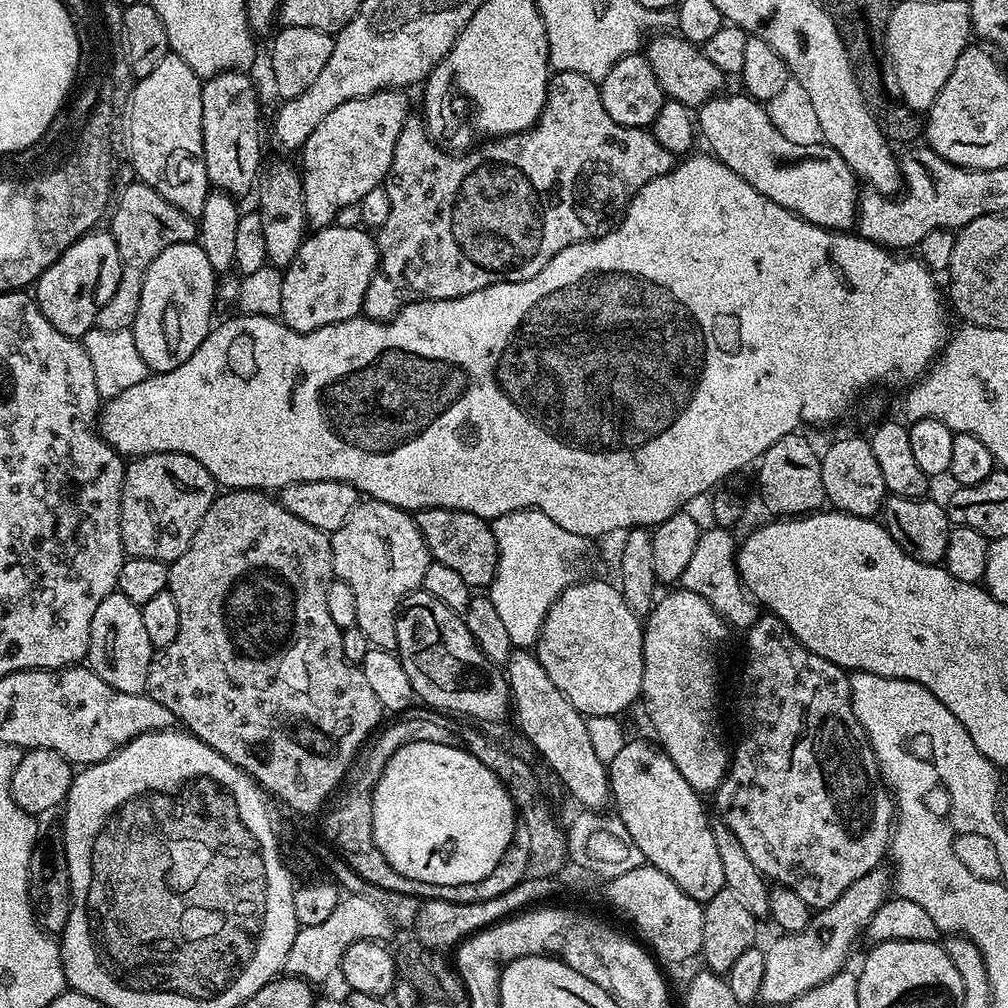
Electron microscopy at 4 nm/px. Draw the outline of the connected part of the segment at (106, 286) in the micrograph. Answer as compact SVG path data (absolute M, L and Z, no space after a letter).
M93 230L87 236L83 236L74 246L67 248L54 262L44 271L34 285L34 299L40 308L41 314L62 334L73 338L83 338L96 322L96 312L101 304L110 302L110 294L118 286L120 277L120 259L116 243L111 231Z

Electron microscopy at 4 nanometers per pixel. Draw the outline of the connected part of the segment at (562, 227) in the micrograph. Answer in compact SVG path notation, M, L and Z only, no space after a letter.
M556 72L548 81L548 97L540 119L524 132L515 132L509 136L488 138L477 146L473 152L465 156L451 156L448 152L436 148L437 141L428 135L425 121L420 118L410 118L402 126L402 134L398 134L398 142L394 146L394 158L390 162L388 178L383 185L382 192L388 195L388 213L384 216L384 225L380 233L375 233L376 247L380 250L379 274L370 282L364 299L363 315L373 320L390 320L400 309L413 300L453 300L462 298L466 294L474 294L474 290L482 290L491 284L505 284L506 282L522 282L526 278L534 278L562 250L579 240L596 240L617 227L618 221L623 217L628 203L654 178L664 176L672 171L674 157L670 150L662 150L658 142L652 137L648 128L631 128L622 126L606 114L606 106L602 106L600 97L600 84L595 80L586 78L582 74L573 72Z

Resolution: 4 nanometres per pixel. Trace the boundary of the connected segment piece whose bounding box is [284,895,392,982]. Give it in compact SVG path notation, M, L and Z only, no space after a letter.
M345 895L338 902L338 906L334 906L326 922L318 922L318 926L306 926L297 931L294 946L290 946L290 954L284 967L287 975L299 976L302 980L309 982L328 980L332 975L334 977L337 975L342 954L346 954L346 950L354 946L354 942L359 940L384 942L391 932L392 924L388 921L382 905L375 904L368 896Z

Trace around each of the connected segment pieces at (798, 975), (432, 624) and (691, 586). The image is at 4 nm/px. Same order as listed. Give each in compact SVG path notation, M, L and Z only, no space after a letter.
M883 867L874 868L854 881L830 906L819 909L801 932L780 934L772 945L764 948L766 971L762 977L759 999L768 1004L791 1005L793 1000L814 990L827 980L841 975L852 947L867 933L868 923L890 896L890 876Z
M423 590L411 592L400 604L396 652L410 678L413 693L419 699L421 696L430 707L441 708L444 712L461 712L476 720L500 720L507 712L509 715L510 695L505 673L485 657L464 624L463 615L442 606L442 602L438 602L438 598L430 593Z
M701 535L700 545L694 550L694 558L690 558L686 570L682 570L678 584L683 591L706 598L706 602L710 602L710 606L714 606L717 614L733 629L747 630L756 621L758 605L740 581L740 571L736 569L737 551L738 540L732 536Z

